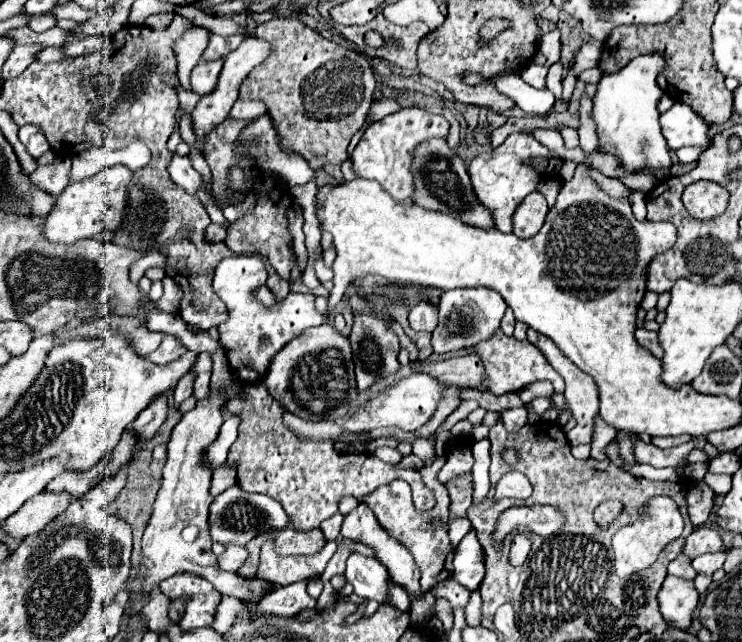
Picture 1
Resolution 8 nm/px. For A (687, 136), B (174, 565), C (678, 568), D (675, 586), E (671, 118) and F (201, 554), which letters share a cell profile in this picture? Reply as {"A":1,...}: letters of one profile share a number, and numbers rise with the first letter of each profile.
{"A":1,"B":2,"C":3,"D":4,"E":1,"F":2}

